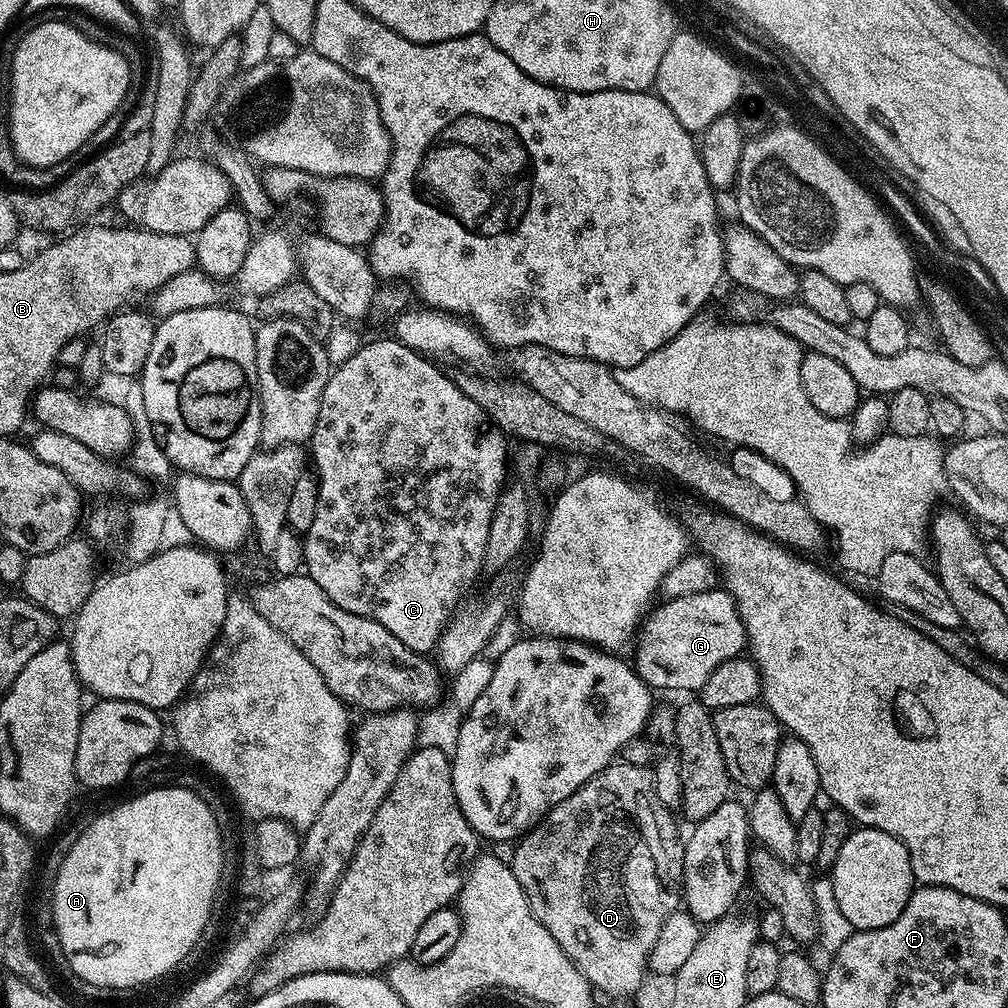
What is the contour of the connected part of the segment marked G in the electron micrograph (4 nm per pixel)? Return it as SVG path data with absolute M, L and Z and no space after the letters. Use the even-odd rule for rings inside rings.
M723 587L664 600L659 604L644 617L634 637L634 667L649 688L673 688L676 692L699 693L700 688L706 686L706 678L710 678L718 666L727 660L737 659L745 651L742 618L734 598Z

